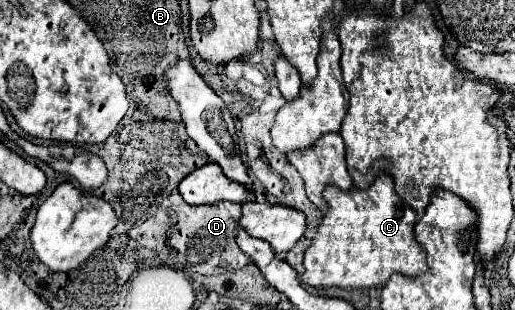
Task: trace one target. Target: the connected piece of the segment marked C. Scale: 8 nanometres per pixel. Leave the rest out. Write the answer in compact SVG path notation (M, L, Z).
M379 174L379 178L375 178L375 182L365 190L351 188L345 192L337 186L327 186L323 190L323 200L327 200L329 210L305 252L303 280L307 284L379 288L393 272L417 276L427 270L425 252L413 234L417 214L395 192L389 174Z

